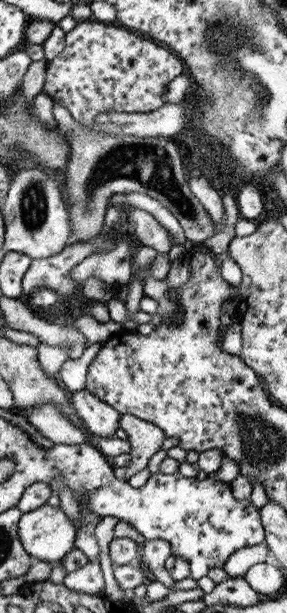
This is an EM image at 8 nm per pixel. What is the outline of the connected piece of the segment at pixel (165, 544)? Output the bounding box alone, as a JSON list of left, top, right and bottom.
[135,539,173,592]

